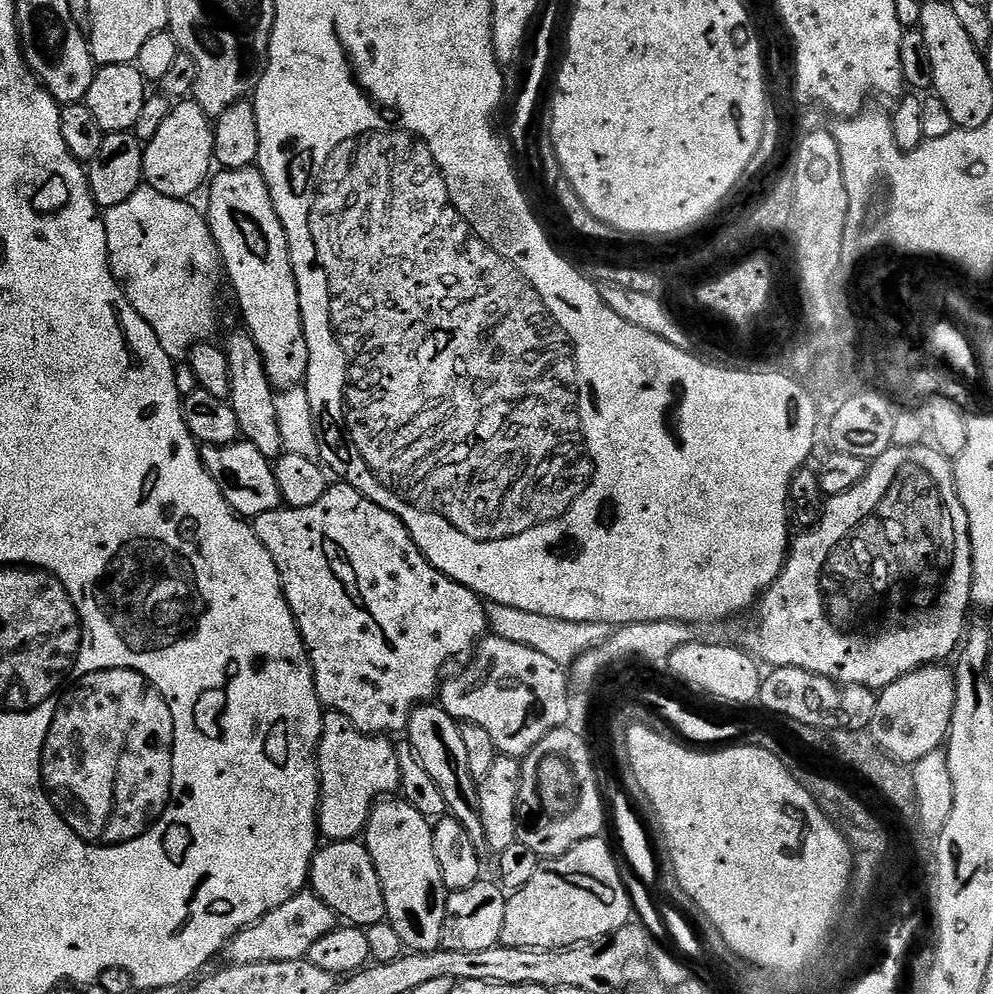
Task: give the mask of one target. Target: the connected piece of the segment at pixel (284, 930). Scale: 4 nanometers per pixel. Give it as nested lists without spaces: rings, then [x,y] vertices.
[[[305,890],[282,906],[270,910],[260,920],[255,920],[249,928],[243,928],[233,940],[229,940],[226,956],[234,964],[302,960],[318,938],[326,938],[326,934],[333,932],[337,926],[338,915],[331,906],[312,890]]]

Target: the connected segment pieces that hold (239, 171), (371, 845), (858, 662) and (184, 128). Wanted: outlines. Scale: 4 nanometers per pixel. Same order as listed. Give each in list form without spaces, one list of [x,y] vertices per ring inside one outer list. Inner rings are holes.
[[[256,166],[225,168],[211,177],[207,192],[206,219],[212,228],[212,237],[220,247],[220,259],[224,265],[226,280],[227,283],[232,283],[232,288],[236,291],[236,300],[240,303],[241,314],[244,315],[243,327],[254,338],[262,354],[272,387],[287,390],[303,385],[308,374],[308,347],[304,337],[298,286],[292,269],[292,255],[288,249],[286,230],[278,218],[278,210],[274,210],[266,178]]]
[[[384,798],[372,805],[372,813],[368,815],[368,827],[362,833],[363,843],[366,845],[370,858],[373,859],[373,864],[377,868],[378,878],[381,879],[382,894],[385,896],[385,910],[387,912],[387,923],[394,926],[394,931],[397,932],[398,938],[402,938],[405,949],[408,952],[434,952],[441,947],[440,939],[442,938],[442,926],[446,922],[446,902],[448,901],[449,890],[442,882],[442,870],[438,866],[438,854],[434,854],[434,827],[433,821],[429,817],[423,816],[418,810],[414,810],[414,806],[410,806],[408,801],[403,798]]]
[[[923,443],[901,448],[890,447],[886,450],[886,454],[882,454],[877,460],[869,463],[868,473],[864,475],[862,482],[858,482],[858,486],[850,486],[846,494],[827,497],[823,508],[824,517],[817,522],[816,528],[802,533],[797,540],[795,537],[791,541],[783,570],[776,581],[766,589],[764,595],[759,597],[758,607],[755,609],[756,620],[750,621],[745,626],[739,643],[761,665],[772,668],[810,670],[814,674],[836,681],[841,686],[873,690],[883,690],[886,686],[898,682],[898,678],[906,674],[917,672],[919,668],[932,666],[937,662],[944,662],[948,655],[951,657],[961,647],[966,635],[966,625],[969,623],[967,622],[968,608],[973,607],[972,543],[968,533],[966,510],[958,498],[953,461]]]
[[[185,99],[169,111],[162,126],[158,126],[158,134],[144,144],[144,178],[147,187],[170,198],[188,200],[200,187],[205,187],[213,168],[213,121],[196,105],[195,99]]]

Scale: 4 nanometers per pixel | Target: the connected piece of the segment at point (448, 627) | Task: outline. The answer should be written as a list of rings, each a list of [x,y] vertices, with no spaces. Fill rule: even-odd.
[[[347,482],[336,483],[328,487],[322,494],[322,498],[318,498],[318,502],[314,502],[314,506],[275,508],[266,514],[255,517],[254,527],[262,546],[266,546],[270,558],[274,558],[274,562],[278,566],[280,584],[284,587],[284,596],[294,614],[296,625],[300,627],[300,637],[304,639],[304,645],[312,663],[314,686],[321,705],[333,712],[340,712],[360,732],[369,734],[403,733],[407,729],[408,723],[412,721],[412,713],[437,695],[442,677],[445,675],[444,667],[455,656],[466,655],[476,643],[477,647],[485,639],[490,628],[486,604],[481,597],[466,586],[454,582],[446,574],[439,572],[425,558],[422,550],[418,550],[418,546],[413,542],[406,525],[394,514],[390,514],[390,510],[378,506],[373,500],[363,496],[358,489],[351,488]]]

